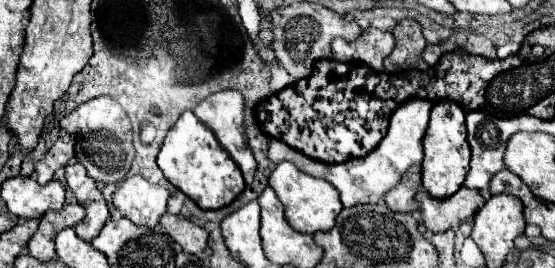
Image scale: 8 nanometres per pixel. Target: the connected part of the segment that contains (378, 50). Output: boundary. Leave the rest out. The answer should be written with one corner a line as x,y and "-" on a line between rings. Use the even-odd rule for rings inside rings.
367,28
357,40
347,42
343,38
333,40
333,60
337,62
361,62
373,72
383,72
383,60
393,52
395,38
391,32
379,28

